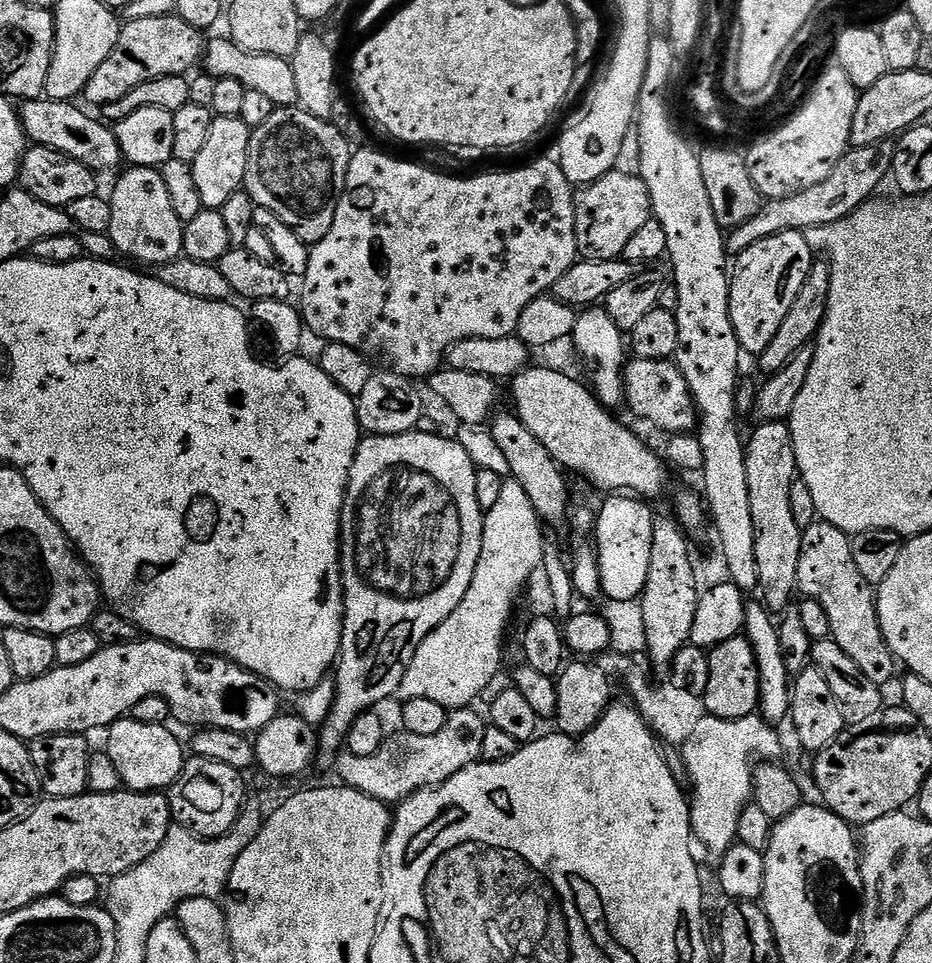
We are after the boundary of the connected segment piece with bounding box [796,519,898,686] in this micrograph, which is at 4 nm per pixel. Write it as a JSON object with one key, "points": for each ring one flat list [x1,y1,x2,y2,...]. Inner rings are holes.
{"points":[[817,519,815,524,803,529,796,586,801,597,818,602,818,606,826,610,831,640,842,646,842,651,858,665,858,670,862,670,870,682,887,686,896,676,898,661,887,645,879,624,877,593,858,571,851,545,852,536,849,533,838,530,838,526,830,526,830,522,825,520]]}

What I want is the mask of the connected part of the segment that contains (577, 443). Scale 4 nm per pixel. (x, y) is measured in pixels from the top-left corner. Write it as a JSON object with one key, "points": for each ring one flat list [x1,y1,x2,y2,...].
{"points":[[529,366,512,377,510,387,516,399,516,415,526,430,550,450,561,468,585,476,608,494,635,494,640,498,663,494,669,472,665,461,657,453,656,457,626,425,619,424,587,383,579,384,556,368]]}

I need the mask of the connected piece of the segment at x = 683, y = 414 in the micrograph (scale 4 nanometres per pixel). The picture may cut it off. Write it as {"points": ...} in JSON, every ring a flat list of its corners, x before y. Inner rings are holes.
{"points":[[629,359,624,370,624,399,626,408,638,419,661,428,664,434,692,432,697,427,690,386,686,386,686,378,682,378,680,368,672,360]]}

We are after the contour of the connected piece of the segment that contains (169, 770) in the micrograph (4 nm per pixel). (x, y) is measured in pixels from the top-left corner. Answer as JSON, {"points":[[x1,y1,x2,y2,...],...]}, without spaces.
{"points":[[131,718,116,721,107,729,106,751,114,758,120,783,130,792,164,792,182,774,186,759,186,748,171,732,171,727,162,724,147,724]]}

